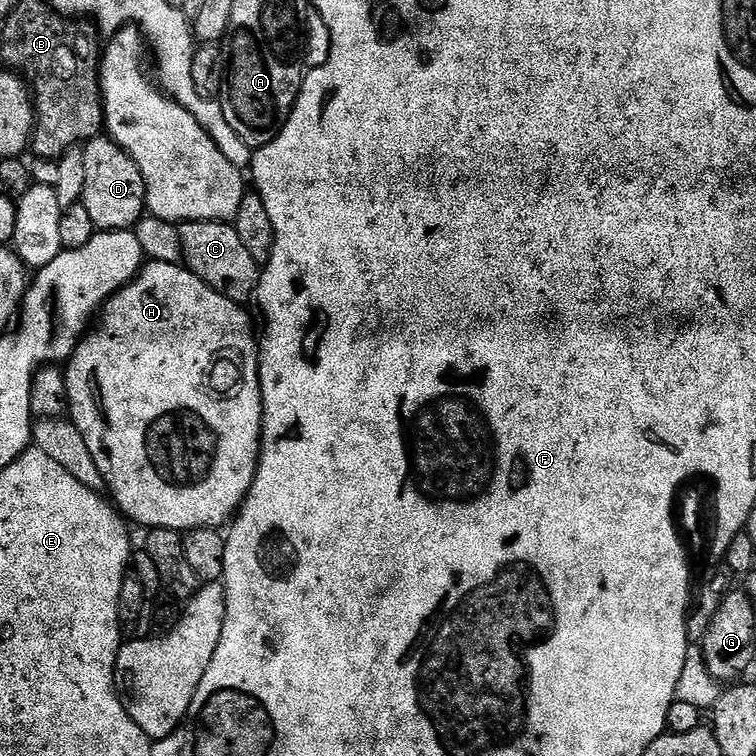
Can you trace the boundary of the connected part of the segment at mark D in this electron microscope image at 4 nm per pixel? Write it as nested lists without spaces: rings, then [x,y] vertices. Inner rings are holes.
[[[101,134],[83,145],[84,161],[86,162],[86,190],[84,191],[83,204],[90,218],[94,218],[94,226],[106,232],[122,232],[135,229],[136,224],[145,215],[148,199],[142,170],[134,162],[134,158],[122,146],[112,141],[111,136]]]

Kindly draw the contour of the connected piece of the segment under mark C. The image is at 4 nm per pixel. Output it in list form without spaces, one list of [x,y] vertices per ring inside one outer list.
[[[189,220],[179,225],[182,234],[183,265],[191,270],[202,282],[218,290],[236,304],[247,305],[256,295],[260,281],[261,265],[246,250],[242,238],[238,238],[231,223],[218,220]]]

